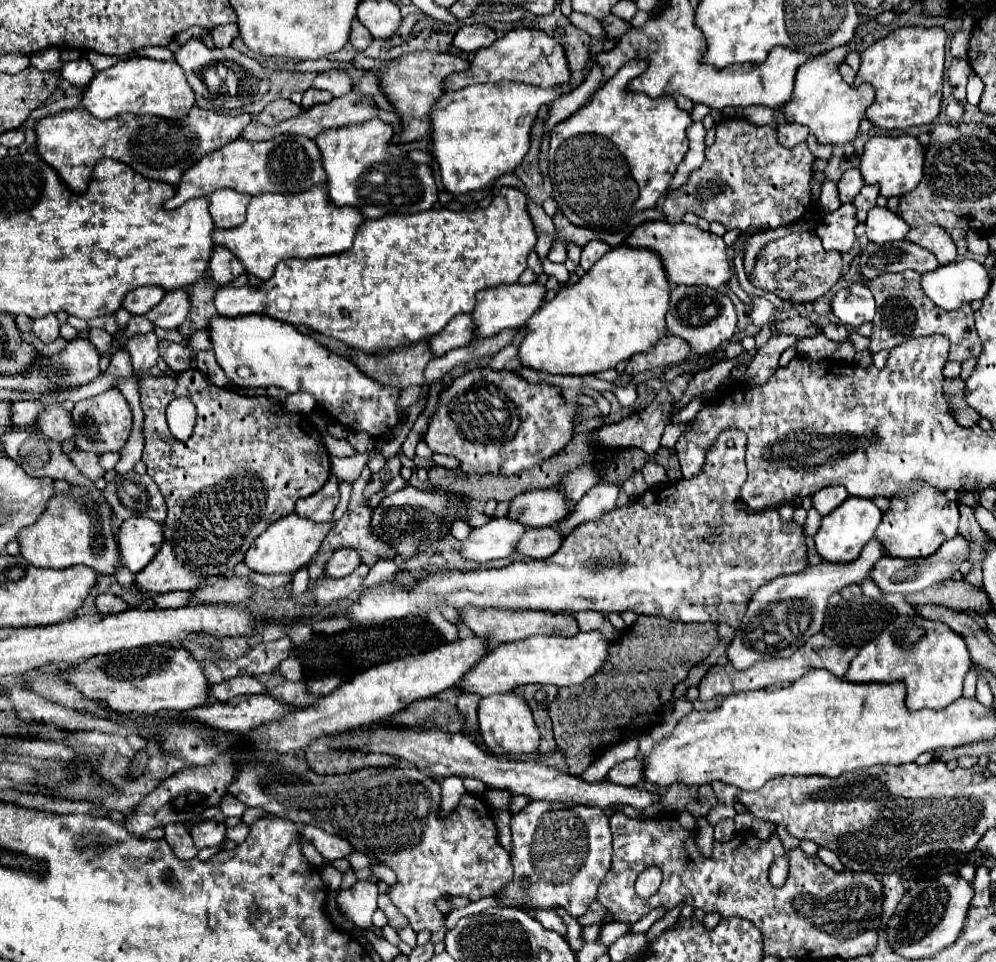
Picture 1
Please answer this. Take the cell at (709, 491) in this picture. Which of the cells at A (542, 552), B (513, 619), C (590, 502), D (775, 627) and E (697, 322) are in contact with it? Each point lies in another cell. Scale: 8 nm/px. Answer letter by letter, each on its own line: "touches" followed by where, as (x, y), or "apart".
A: touches (548, 556)
B: touches (516, 610)
C: touches (591, 520)
D: touches (762, 586)
E: apart

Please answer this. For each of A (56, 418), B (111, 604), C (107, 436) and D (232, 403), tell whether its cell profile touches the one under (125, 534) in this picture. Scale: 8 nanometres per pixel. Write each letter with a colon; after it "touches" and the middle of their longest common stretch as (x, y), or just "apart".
A: apart
B: apart
C: apart
D: touches (157, 553)

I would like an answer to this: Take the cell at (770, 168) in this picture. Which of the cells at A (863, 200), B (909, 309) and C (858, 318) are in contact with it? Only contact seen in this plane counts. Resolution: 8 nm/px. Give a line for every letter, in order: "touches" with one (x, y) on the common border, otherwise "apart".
A: apart
B: apart
C: apart

